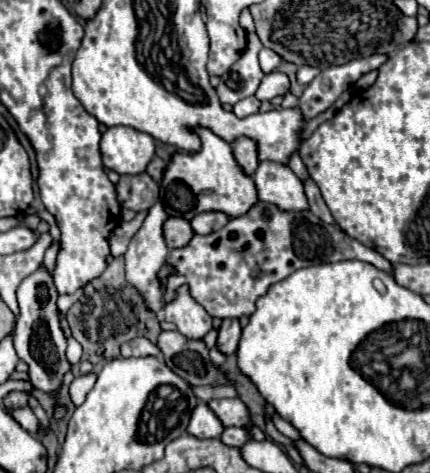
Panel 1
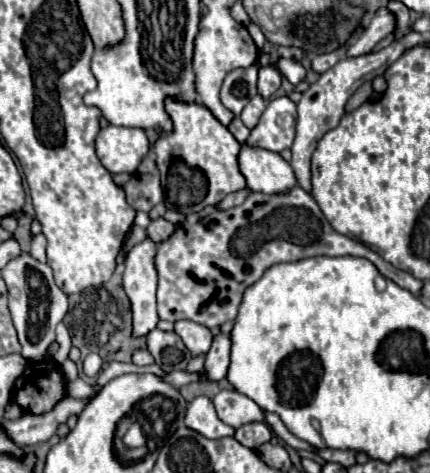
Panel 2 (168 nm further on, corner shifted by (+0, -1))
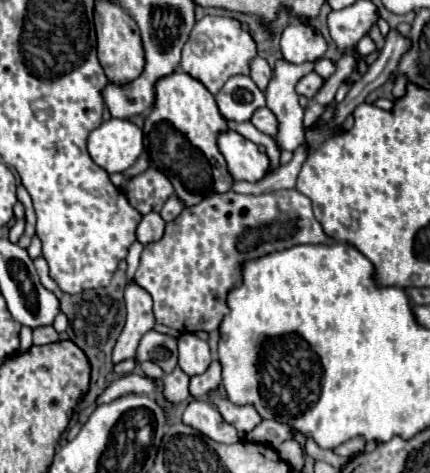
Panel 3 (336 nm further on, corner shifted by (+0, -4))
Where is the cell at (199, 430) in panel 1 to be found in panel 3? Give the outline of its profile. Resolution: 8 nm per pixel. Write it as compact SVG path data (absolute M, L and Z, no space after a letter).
M190 401L182 419L186 425L194 427L196 431L204 433L206 437L218 443L236 443L244 439L244 433L236 431L230 423L226 423L218 409L206 401Z

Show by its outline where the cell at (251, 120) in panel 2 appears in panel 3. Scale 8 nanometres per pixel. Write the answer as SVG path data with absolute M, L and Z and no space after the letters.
M260 107L260 109L256 109L256 113L252 115L252 125L258 129L258 131L262 131L262 133L266 133L266 135L274 135L276 133L276 117L272 115L272 111L268 109L268 107Z

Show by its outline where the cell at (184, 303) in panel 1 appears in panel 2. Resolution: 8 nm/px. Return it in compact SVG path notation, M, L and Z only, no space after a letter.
M180 320L176 322L176 330L174 330L182 342L186 344L188 352L194 356L206 354L210 350L212 344L212 334L206 326L196 326L196 322L188 322L188 320Z

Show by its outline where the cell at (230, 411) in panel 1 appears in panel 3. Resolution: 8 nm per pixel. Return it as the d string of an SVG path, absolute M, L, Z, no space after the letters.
M218 397L214 403L216 403L220 415L224 417L224 421L234 425L242 433L252 431L262 421L262 417L258 415L258 411L252 405L232 405L232 401L222 399L222 397Z

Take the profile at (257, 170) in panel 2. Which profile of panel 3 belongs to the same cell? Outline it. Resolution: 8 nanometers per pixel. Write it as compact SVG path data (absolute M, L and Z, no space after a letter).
M234 131L222 133L218 137L218 147L236 181L260 181L272 171L268 155Z

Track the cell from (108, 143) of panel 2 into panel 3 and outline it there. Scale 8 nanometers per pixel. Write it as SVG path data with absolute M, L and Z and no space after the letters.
M122 119L104 121L88 137L90 157L106 173L122 173L132 167L142 147L142 129Z

